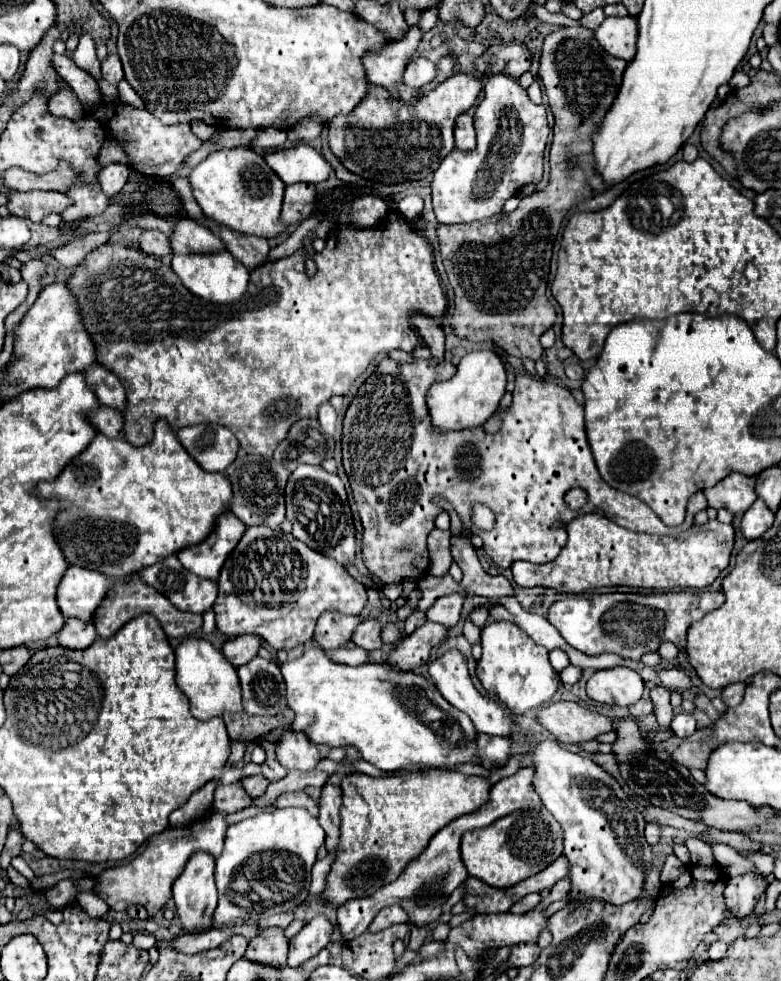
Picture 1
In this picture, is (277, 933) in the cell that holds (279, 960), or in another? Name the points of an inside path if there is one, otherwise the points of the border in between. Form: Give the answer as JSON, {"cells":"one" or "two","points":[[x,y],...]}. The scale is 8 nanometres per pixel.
{"cells":"one","points":[[281,947]]}

